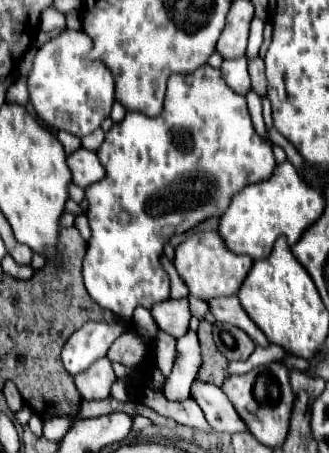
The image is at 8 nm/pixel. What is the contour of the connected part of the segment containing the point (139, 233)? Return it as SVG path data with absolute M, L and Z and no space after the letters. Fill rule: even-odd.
M201 65L201 69L197 69L197 71L189 73L189 75L173 75L173 77L169 77L169 89L167 89L165 107L163 107L161 115L157 115L157 117L145 117L143 113L127 111L127 113L125 113L125 119L119 121L119 123L115 123L115 125L111 127L111 131L105 133L105 141L103 141L103 145L99 147L97 155L99 155L101 163L105 165L107 175L105 175L105 179L101 179L97 185L91 185L89 189L85 189L85 197L87 197L87 201L89 201L87 217L89 217L89 223L91 223L93 239L91 239L89 245L87 245L87 255L85 255L85 261L83 261L83 277L85 277L85 287L87 287L89 295L91 295L101 307L113 311L119 321L117 321L117 323L87 323L87 325L83 325L67 339L67 343L63 345L63 351L61 351L61 359L63 359L65 369L67 369L71 375L77 375L77 373L89 369L89 365L91 365L93 361L97 361L99 357L105 357L105 355L107 355L107 349L111 347L111 343L113 343L119 335L123 335L123 333L127 331L125 325L127 325L127 321L131 319L131 313L135 311L135 307L141 305L141 307L145 307L145 309L151 309L153 303L161 303L161 301L167 301L167 299L169 299L169 275L167 275L167 271L165 271L163 265L161 265L161 255L163 255L165 243L167 243L173 235L185 233L185 231L193 229L195 225L203 223L203 221L209 219L209 217L221 217L221 215L227 211L231 199L233 199L243 187L247 187L247 185L251 185L251 183L259 183L259 181L269 179L271 173L273 173L273 169L275 169L273 143L267 141L267 139L263 139L263 137L255 131L255 127L253 127L253 123L251 123L251 115L249 115L249 111L247 111L247 101L245 101L245 97L233 93L233 91L225 85L225 81L221 81L219 69L213 69L213 67L209 67L209 65ZM177 139L181 139L185 145L177 145ZM171 193L175 195L175 199L179 199L179 201L189 201L189 203L159 205L159 199L161 199L161 197L167 199Z

